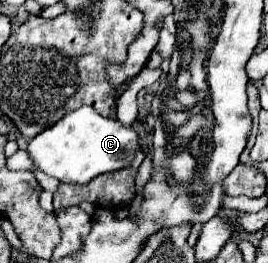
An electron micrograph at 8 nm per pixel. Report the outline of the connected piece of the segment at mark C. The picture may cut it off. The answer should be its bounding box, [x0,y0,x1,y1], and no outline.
[27,106,139,184]

